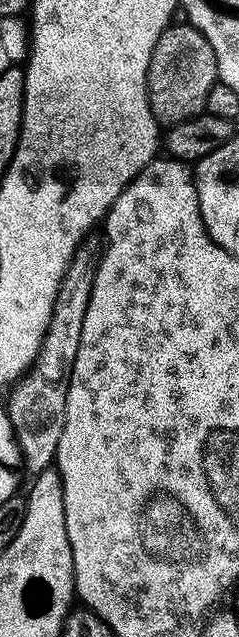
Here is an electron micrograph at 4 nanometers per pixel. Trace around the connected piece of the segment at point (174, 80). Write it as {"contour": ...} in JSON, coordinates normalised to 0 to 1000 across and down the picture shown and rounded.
{"contour":[[[707,38],[669,57],[669,68],[636,82],[636,100],[619,104],[619,155],[661,159],[632,168],[636,174],[678,177],[665,195],[686,199],[711,199],[711,177],[686,177],[678,171],[711,165],[745,171],[753,162],[778,162],[803,174],[828,174],[820,152],[870,152],[912,130],[895,74],[879,74],[870,63],[808,39],[736,38]]]}

